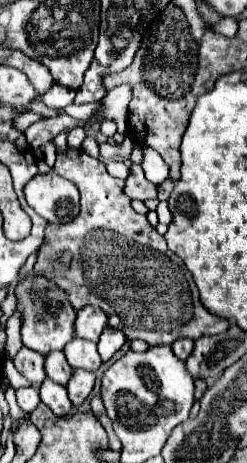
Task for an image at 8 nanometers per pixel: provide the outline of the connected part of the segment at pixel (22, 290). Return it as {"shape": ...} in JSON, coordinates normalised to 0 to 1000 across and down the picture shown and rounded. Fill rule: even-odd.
{"shape":[[[121,592],[113,600],[65,613],[65,644],[73,644],[73,670],[89,674],[81,721],[89,721],[97,747],[186,769],[211,756],[251,756],[300,730],[308,674],[291,670],[267,631],[251,631],[227,613],[194,609],[170,596]]]}

